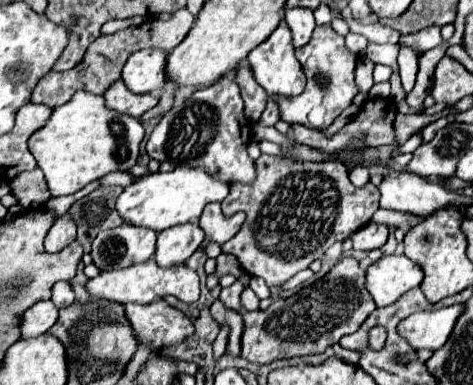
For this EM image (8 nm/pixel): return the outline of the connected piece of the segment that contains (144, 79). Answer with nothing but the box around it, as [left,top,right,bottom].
[122,49,166,93]

